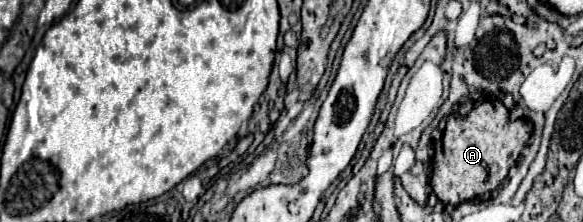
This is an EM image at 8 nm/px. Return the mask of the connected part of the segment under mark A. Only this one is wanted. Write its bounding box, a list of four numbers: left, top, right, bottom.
[431,100,533,204]

